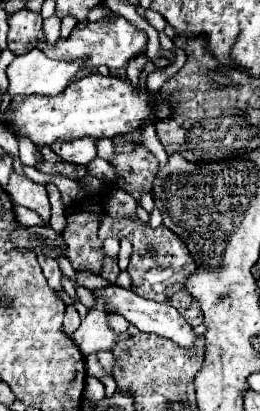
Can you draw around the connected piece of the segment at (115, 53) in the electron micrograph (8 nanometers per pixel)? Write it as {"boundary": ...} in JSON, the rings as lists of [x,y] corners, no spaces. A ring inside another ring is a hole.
{"boundary":[[[106,16],[98,22],[78,22],[76,28],[68,38],[60,38],[56,44],[48,42],[38,42],[36,48],[40,48],[46,56],[54,60],[84,60],[86,68],[98,68],[98,66],[108,66],[110,70],[118,70],[128,64],[130,58],[136,58],[138,54],[145,52],[147,37],[144,30],[138,30],[134,24],[130,24],[122,16]]]}

